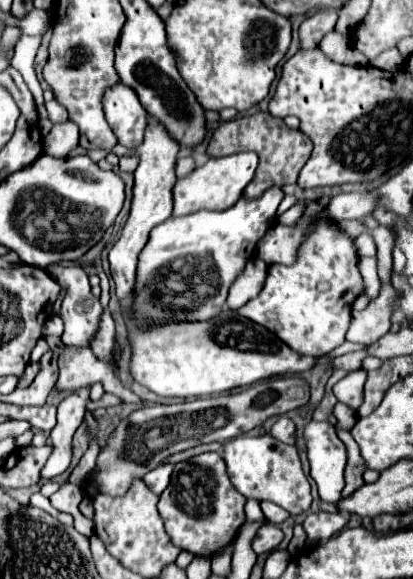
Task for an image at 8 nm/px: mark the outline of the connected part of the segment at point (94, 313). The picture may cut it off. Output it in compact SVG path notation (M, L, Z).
M52 267L52 273L56 273L58 283L66 291L60 309L64 321L64 333L60 339L64 345L88 347L102 315L100 301L90 293L88 273L80 267Z

